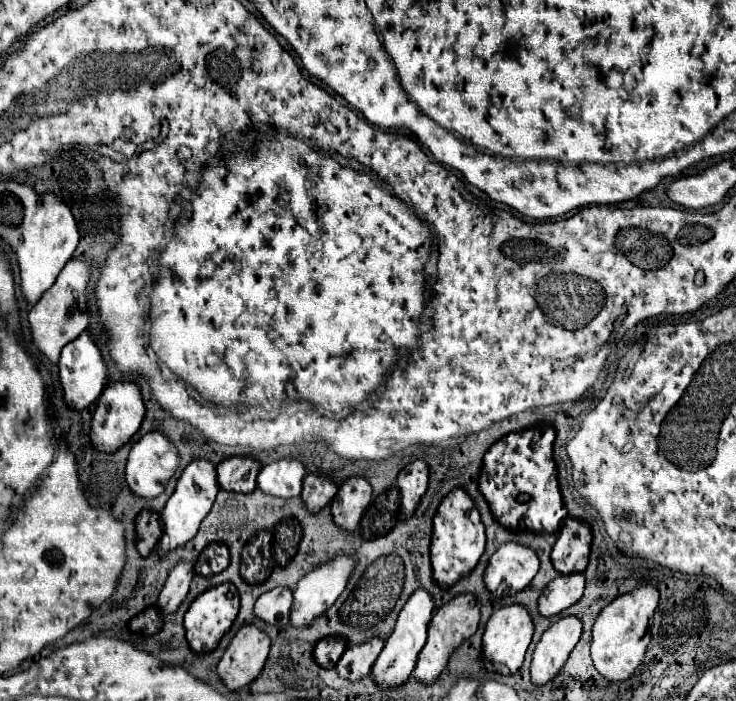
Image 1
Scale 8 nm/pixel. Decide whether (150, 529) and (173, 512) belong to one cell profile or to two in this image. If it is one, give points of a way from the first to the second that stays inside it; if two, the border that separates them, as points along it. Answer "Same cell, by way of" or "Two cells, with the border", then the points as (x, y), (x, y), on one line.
Two cells, with the border (154, 552), (154, 549), (156, 548), (158, 541), (160, 541), (160, 537), (162, 536), (162, 524), (160, 523), (159, 512)

